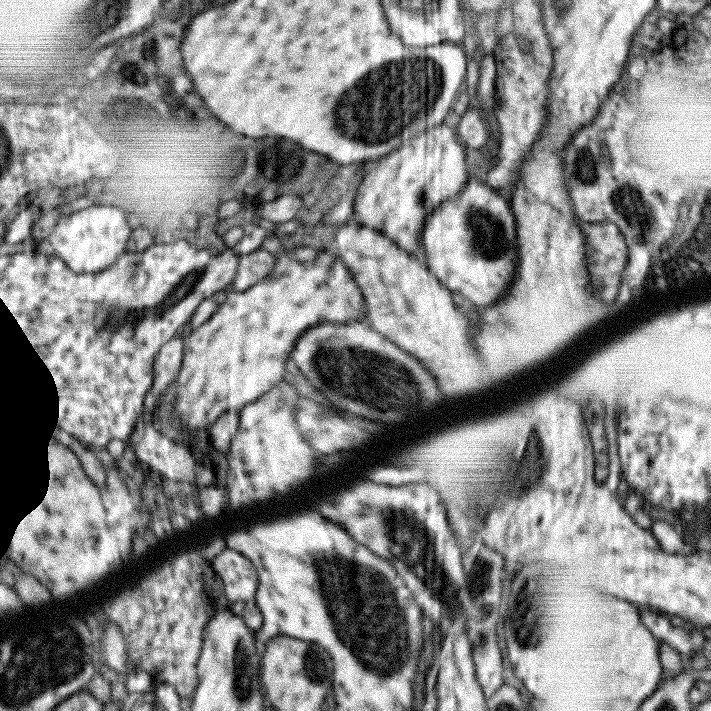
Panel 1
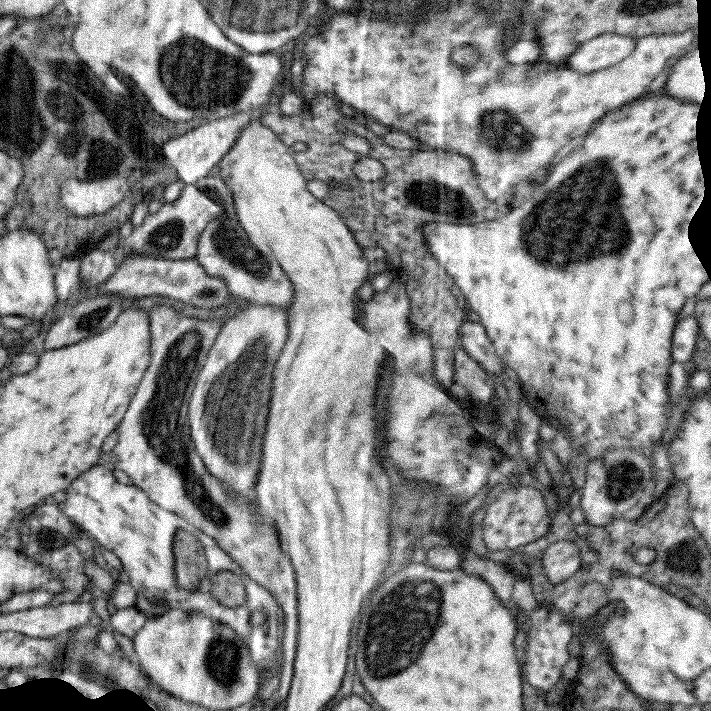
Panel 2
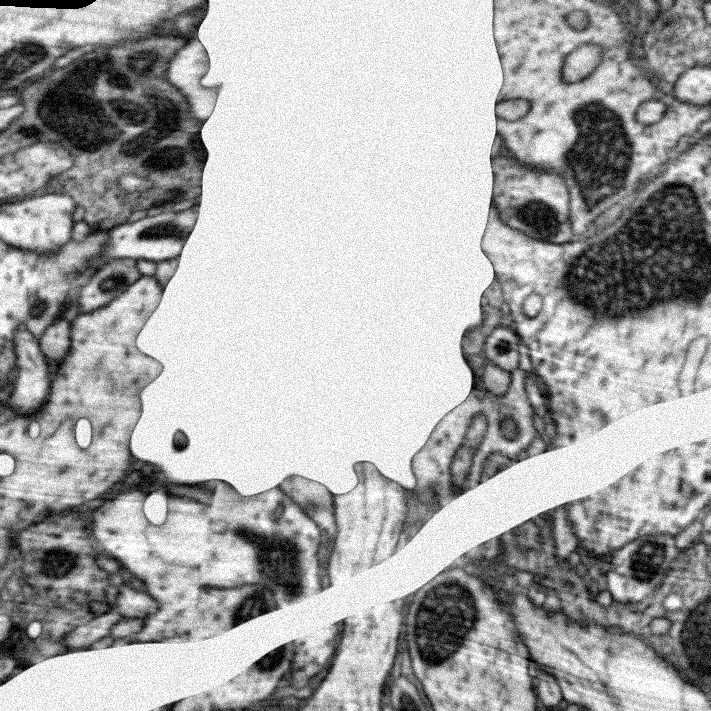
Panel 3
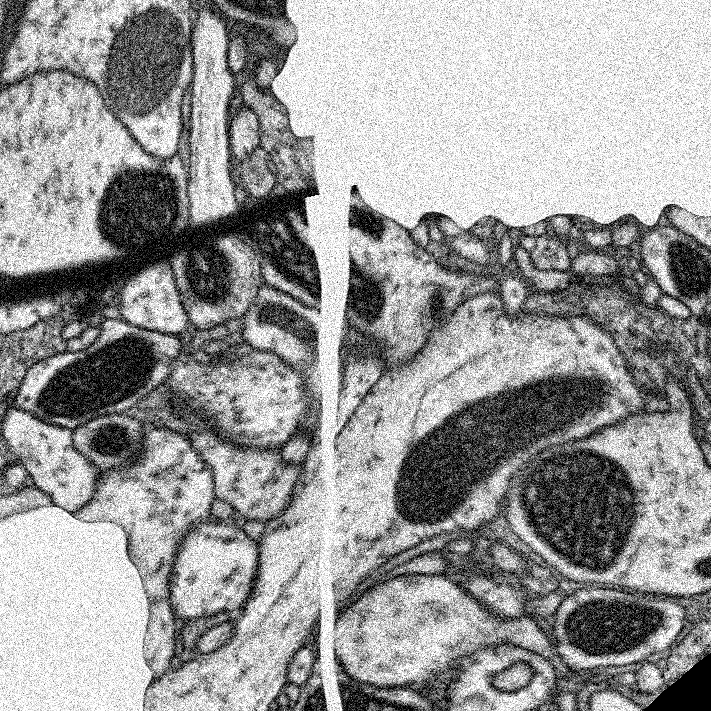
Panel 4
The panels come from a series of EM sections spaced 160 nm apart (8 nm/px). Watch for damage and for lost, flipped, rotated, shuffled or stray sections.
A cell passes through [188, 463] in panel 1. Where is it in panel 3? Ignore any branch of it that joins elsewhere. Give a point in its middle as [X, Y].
[33, 387]

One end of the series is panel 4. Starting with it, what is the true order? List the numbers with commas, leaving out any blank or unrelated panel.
4, 2, 3, 1

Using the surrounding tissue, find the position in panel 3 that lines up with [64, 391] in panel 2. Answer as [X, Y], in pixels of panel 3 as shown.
[90, 377]

